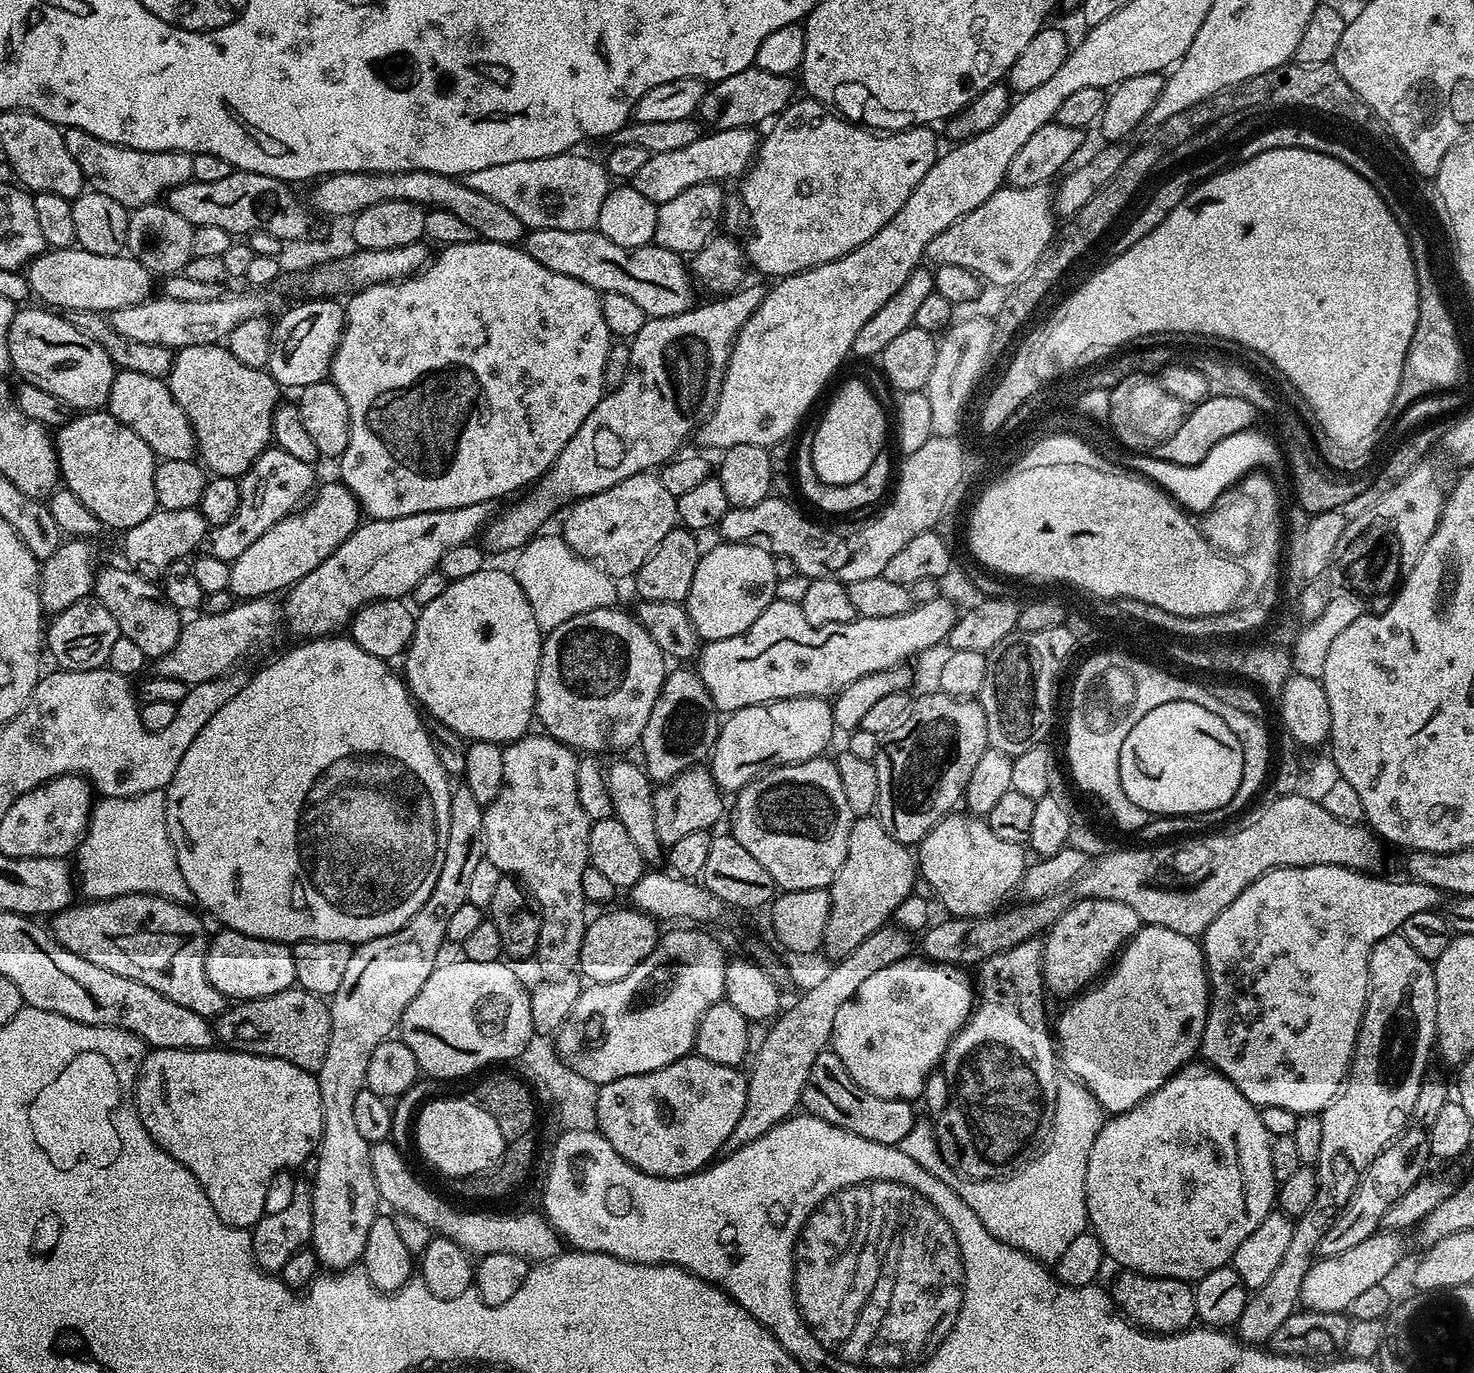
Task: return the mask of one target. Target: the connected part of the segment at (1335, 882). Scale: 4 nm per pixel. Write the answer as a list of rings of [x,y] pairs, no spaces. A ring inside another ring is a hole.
[[[1298,866],[1297,868],[1275,868],[1262,878],[1258,878],[1210,926],[1204,931],[1202,947],[1204,962],[1208,973],[1208,1013],[1206,1026],[1202,1030],[1199,1055],[1211,1064],[1217,1072],[1221,1072],[1251,1104],[1262,1109],[1266,1106],[1282,1106],[1282,1110],[1290,1110],[1297,1116],[1311,1116],[1323,1112],[1328,1103],[1340,1093],[1340,1089],[1348,1075],[1348,1067],[1352,1064],[1352,1051],[1358,1038],[1358,1030],[1362,1022],[1362,1014],[1368,1001],[1368,963],[1374,946],[1382,938],[1399,933],[1400,928],[1410,918],[1410,914],[1422,914],[1439,909],[1442,904],[1442,893],[1434,886],[1426,886],[1411,878],[1404,880],[1383,880],[1380,874],[1369,874],[1364,870],[1343,868],[1342,866]]]

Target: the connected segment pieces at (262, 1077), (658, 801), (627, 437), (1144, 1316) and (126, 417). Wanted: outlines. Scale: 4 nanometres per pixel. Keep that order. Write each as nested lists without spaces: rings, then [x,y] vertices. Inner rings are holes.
[[[213,1046],[210,1048],[152,1048],[145,1055],[144,1065],[140,1068],[140,1074],[136,1077],[136,1087],[134,1089],[134,1099],[136,1109],[142,1118],[142,1126],[146,1126],[146,1134],[150,1134],[152,1141],[170,1158],[182,1162],[194,1178],[206,1190],[206,1198],[210,1198],[210,1206],[214,1206],[214,1214],[222,1218],[235,1228],[251,1229],[253,1224],[266,1214],[268,1204],[267,1184],[279,1174],[283,1168],[296,1168],[304,1159],[311,1157],[315,1153],[320,1140],[324,1136],[324,1119],[322,1118],[322,1094],[316,1081],[316,1076],[311,1072],[302,1070],[282,1058],[270,1058],[269,1056],[259,1056],[249,1052],[234,1052],[223,1046]]]
[[[707,767],[687,768],[673,780],[661,783],[652,793],[654,802],[654,830],[658,830],[661,845],[678,842],[685,834],[694,834],[694,830],[707,832],[715,829],[720,815],[725,815],[726,800],[717,788],[711,771]]]
[[[750,284],[727,296],[709,299],[709,304],[704,304],[701,308],[693,306],[677,316],[645,319],[642,330],[638,330],[638,334],[631,337],[632,349],[628,352],[628,373],[625,374],[624,381],[613,392],[611,389],[605,394],[598,406],[594,406],[594,410],[586,414],[586,422],[578,426],[578,434],[574,434],[574,438],[570,438],[570,442],[562,446],[562,454],[558,454],[548,471],[519,497],[521,500],[510,505],[508,512],[501,516],[493,515],[484,525],[482,544],[489,553],[515,553],[535,536],[541,535],[543,528],[540,527],[556,511],[559,513],[575,501],[598,494],[602,490],[610,490],[610,486],[618,486],[618,482],[634,474],[659,469],[661,464],[665,464],[683,449],[680,447],[691,436],[693,439],[700,425],[716,409],[736,336],[750,318],[750,314],[754,314],[754,310],[758,310],[764,300],[765,285]]]
[[[1127,1270],[1110,1287],[1113,1304],[1133,1325],[1158,1336],[1173,1336],[1175,1332],[1187,1332],[1196,1320],[1194,1288],[1187,1280],[1175,1280],[1165,1276],[1144,1276]]]
[[[135,370],[117,371],[106,408],[122,426],[130,426],[160,460],[190,460],[197,455],[192,424],[164,380],[137,374]]]

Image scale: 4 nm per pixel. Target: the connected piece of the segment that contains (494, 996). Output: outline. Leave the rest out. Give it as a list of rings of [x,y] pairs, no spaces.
[[[457,958],[436,965],[414,1002],[406,1006],[398,1029],[399,1039],[414,1050],[425,1077],[452,1080],[499,1060],[517,1059],[534,1035],[530,1018],[532,993],[511,967],[515,968],[503,959],[470,962]]]

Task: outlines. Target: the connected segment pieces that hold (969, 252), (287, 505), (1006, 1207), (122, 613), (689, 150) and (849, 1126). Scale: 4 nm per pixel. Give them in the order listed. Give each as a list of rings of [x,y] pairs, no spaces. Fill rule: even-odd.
[[[1048,184],[1029,188],[1005,186],[990,194],[978,210],[970,210],[958,222],[946,226],[930,242],[926,256],[933,260],[933,265],[962,266],[980,277],[985,285],[997,284],[1008,290],[1037,264],[1051,245],[1058,228],[1055,219],[1054,192]]]
[[[269,446],[253,462],[250,470],[239,477],[238,510],[234,510],[234,518],[230,518],[230,522],[217,528],[209,527],[202,545],[203,555],[229,562],[236,560],[238,554],[244,553],[256,539],[262,538],[262,534],[266,534],[274,522],[282,522],[282,518],[297,511],[313,495],[318,484],[316,470],[313,465],[286,454],[286,450]]]
[[[1071,1078],[1057,1079],[1054,1110],[1050,1117],[1050,1128],[1051,1132],[1053,1128],[1053,1132],[1052,1137],[1051,1132],[1047,1137],[1049,1140],[1044,1153],[1037,1160],[1029,1159],[1019,1170],[999,1180],[961,1179],[961,1184],[957,1183],[955,1190],[962,1202],[966,1202],[966,1206],[970,1206],[974,1214],[978,1214],[982,1226],[986,1226],[986,1230],[990,1230],[994,1238],[1006,1242],[1011,1248],[1030,1254],[1036,1260],[1054,1262],[1062,1258],[1066,1246],[1070,1246],[1070,1242],[1074,1242],[1074,1238],[1078,1238],[1078,1234],[1082,1234],[1089,1227],[1086,1210],[1086,1162],[1090,1162],[1094,1138],[1098,1138],[1105,1119],[1104,1109],[1085,1084]]]
[[[119,566],[120,568],[104,568],[101,567],[96,573],[96,583],[94,585],[95,599],[102,602],[102,606],[106,606],[106,610],[110,610],[110,614],[114,614],[114,622],[118,622],[120,627],[120,635],[130,638],[142,650],[142,654],[149,661],[155,662],[161,656],[166,655],[170,650],[174,650],[174,646],[178,642],[178,634],[182,627],[181,613],[172,603],[165,598],[163,591],[159,587],[156,588],[151,579],[147,576],[139,576],[137,572],[132,571],[127,566]]]
[[[731,128],[730,130],[712,130],[700,135],[697,140],[690,142],[682,150],[666,150],[653,152],[648,160],[634,174],[630,186],[650,198],[657,206],[670,202],[682,190],[690,190],[690,186],[698,186],[702,182],[725,182],[724,180],[739,181],[752,167],[758,151],[758,136],[751,128]]]
[[[825,1050],[818,1054],[818,1058],[814,1058],[810,1078],[804,1087],[802,1104],[811,1115],[822,1118],[842,1130],[850,1130],[850,1134],[858,1134],[858,1138],[866,1138],[879,1144],[900,1145],[914,1123],[913,1105],[909,1101],[878,1098],[878,1094],[862,1090],[862,1086],[858,1086],[858,1082],[854,1082],[854,1078],[846,1074],[842,1058],[838,1058],[831,1050]]]

